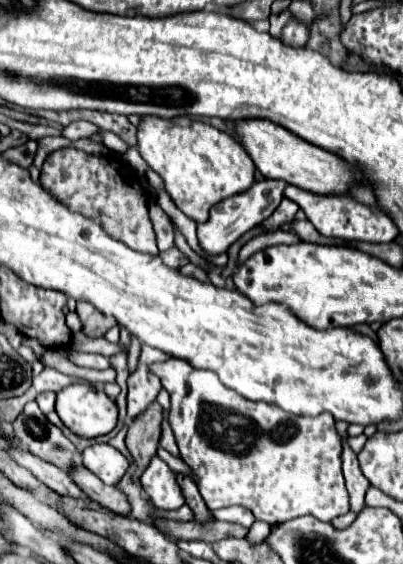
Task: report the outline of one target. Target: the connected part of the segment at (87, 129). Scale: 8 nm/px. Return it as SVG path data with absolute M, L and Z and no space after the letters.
M71 122L69 126L65 126L63 128L63 136L65 138L69 138L69 140L79 140L79 138L89 138L89 136L93 136L95 132L97 132L99 128L97 126L93 126L91 122Z

